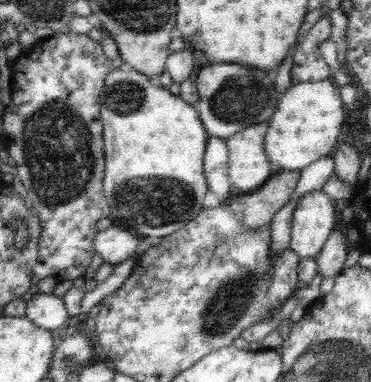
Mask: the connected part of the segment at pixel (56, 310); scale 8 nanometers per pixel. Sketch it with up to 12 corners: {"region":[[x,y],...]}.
{"region":[[42,291],[28,302],[28,318],[50,330],[71,315],[64,297]]}

